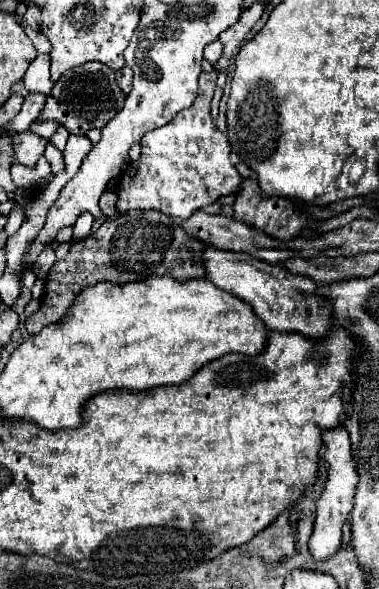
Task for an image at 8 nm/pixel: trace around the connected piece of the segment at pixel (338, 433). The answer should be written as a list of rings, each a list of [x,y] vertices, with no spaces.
[[[344,427],[324,431],[324,447],[326,447],[324,459],[330,463],[328,481],[326,481],[322,497],[316,501],[316,505],[318,505],[316,521],[314,521],[314,531],[310,535],[310,541],[308,541],[308,549],[316,561],[326,561],[334,553],[338,553],[340,543],[342,543],[342,527],[348,521],[348,515],[352,511],[356,485],[358,485],[358,473],[356,473],[356,465],[354,465],[352,453],[350,453],[348,431]]]

